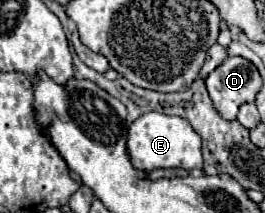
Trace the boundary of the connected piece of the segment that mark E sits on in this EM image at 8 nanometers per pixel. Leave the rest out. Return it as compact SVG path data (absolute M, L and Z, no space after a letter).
M145 113L141 119L131 123L127 133L127 151L131 155L133 167L141 171L153 171L159 167L183 167L187 171L203 165L201 159L201 137L193 131L191 123L183 117L173 117L165 113Z

